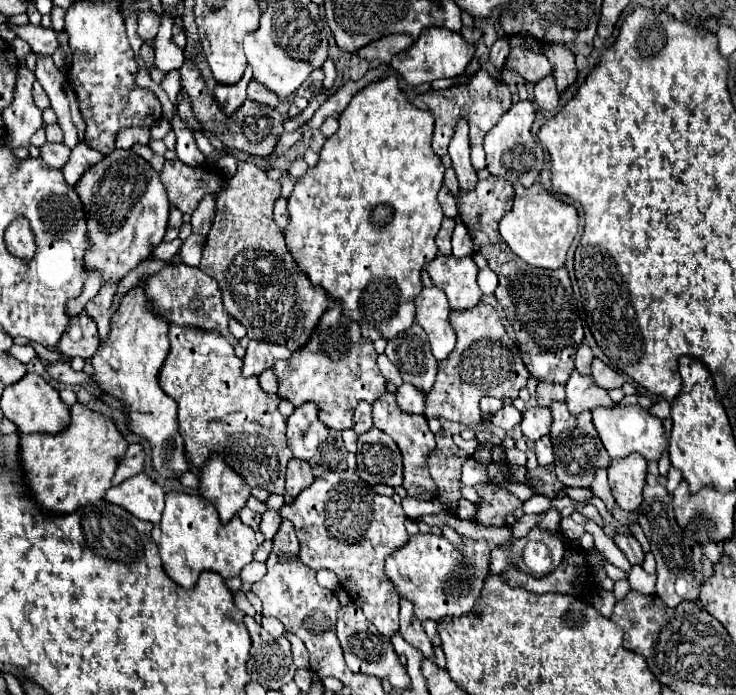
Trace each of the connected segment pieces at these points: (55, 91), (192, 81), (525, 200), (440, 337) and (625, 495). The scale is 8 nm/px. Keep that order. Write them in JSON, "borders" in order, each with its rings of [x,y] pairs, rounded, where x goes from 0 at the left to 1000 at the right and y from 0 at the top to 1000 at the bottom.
{"borders":[[[[49,79],[49,114],[65,134],[65,140],[71,145],[71,157],[79,165],[79,180],[87,188],[87,209],[92,209],[98,214],[106,206],[106,194],[103,194],[103,183],[95,171],[95,154],[92,154],[90,134],[84,128],[90,108],[73,94],[68,79]]],[[[253,88],[245,96],[245,108],[247,108],[247,125],[261,142],[261,154],[272,171],[272,180],[285,186],[296,200],[302,200],[307,212],[329,217],[342,226],[364,226],[372,220],[378,197],[386,191],[386,171],[375,157],[364,157],[364,151],[348,151],[345,145],[334,145],[326,154],[326,163],[321,163],[321,168],[304,168],[293,145],[288,145],[288,137],[280,131],[277,114],[261,88]]],[[[707,263],[698,269],[698,298],[679,318],[679,338],[688,353],[717,381],[736,387],[761,387],[769,376],[769,361],[785,332],[785,306],[777,295],[742,278],[734,263],[712,269]]],[[[592,413],[573,416],[573,422],[563,430],[565,439],[565,465],[579,476],[587,511],[592,519],[606,517],[620,494],[617,473],[611,471],[609,453],[611,453],[611,439]]],[[[851,658],[848,663],[832,663],[826,672],[826,692],[837,727],[845,735],[867,735],[872,727],[872,706],[878,695],[878,663],[875,658]]]]}

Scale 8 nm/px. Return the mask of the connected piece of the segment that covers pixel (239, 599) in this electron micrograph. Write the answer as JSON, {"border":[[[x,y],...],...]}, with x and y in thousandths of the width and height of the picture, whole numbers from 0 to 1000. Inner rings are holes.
{"border":[[[323,850],[323,853],[318,856],[318,865],[321,865],[321,873],[323,873],[332,885],[337,885],[337,888],[345,888],[345,885],[348,885],[345,873],[340,871],[340,865],[334,862],[334,856],[332,856],[329,850]]]}

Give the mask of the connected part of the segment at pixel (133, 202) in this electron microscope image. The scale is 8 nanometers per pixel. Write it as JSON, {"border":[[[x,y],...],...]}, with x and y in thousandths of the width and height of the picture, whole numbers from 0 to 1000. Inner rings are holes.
{"border":[[[155,214],[111,252],[101,275],[109,283],[120,324],[114,381],[117,390],[133,390],[139,407],[160,407],[220,350],[231,301],[228,283],[217,252],[182,217]]]}

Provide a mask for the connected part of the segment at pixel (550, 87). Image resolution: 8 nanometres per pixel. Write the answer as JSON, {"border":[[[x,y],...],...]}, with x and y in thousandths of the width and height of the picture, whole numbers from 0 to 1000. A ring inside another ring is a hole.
{"border":[[[739,111],[739,117],[726,122],[726,145],[736,160],[750,160],[758,154],[758,131],[755,131],[755,119],[753,111]]]}

